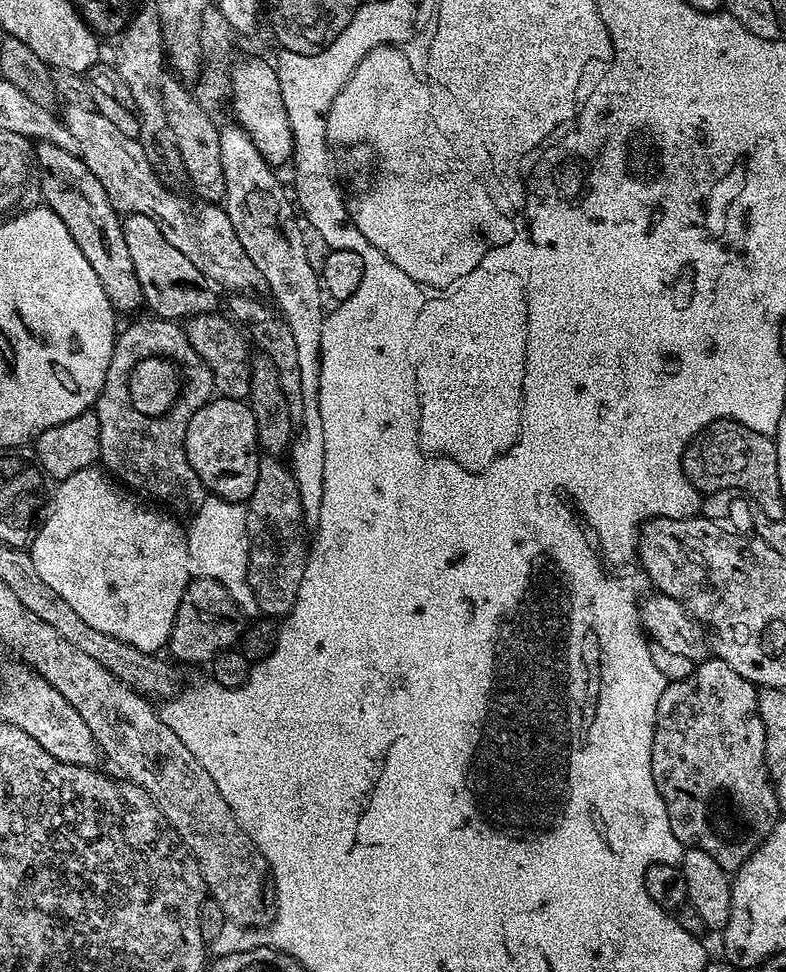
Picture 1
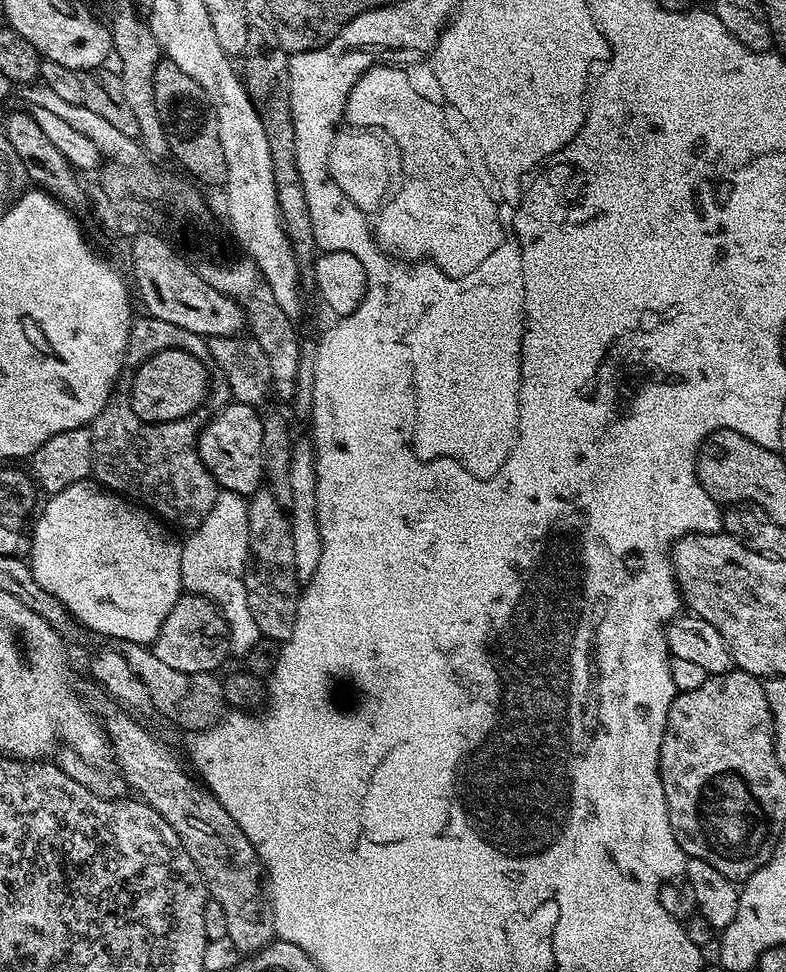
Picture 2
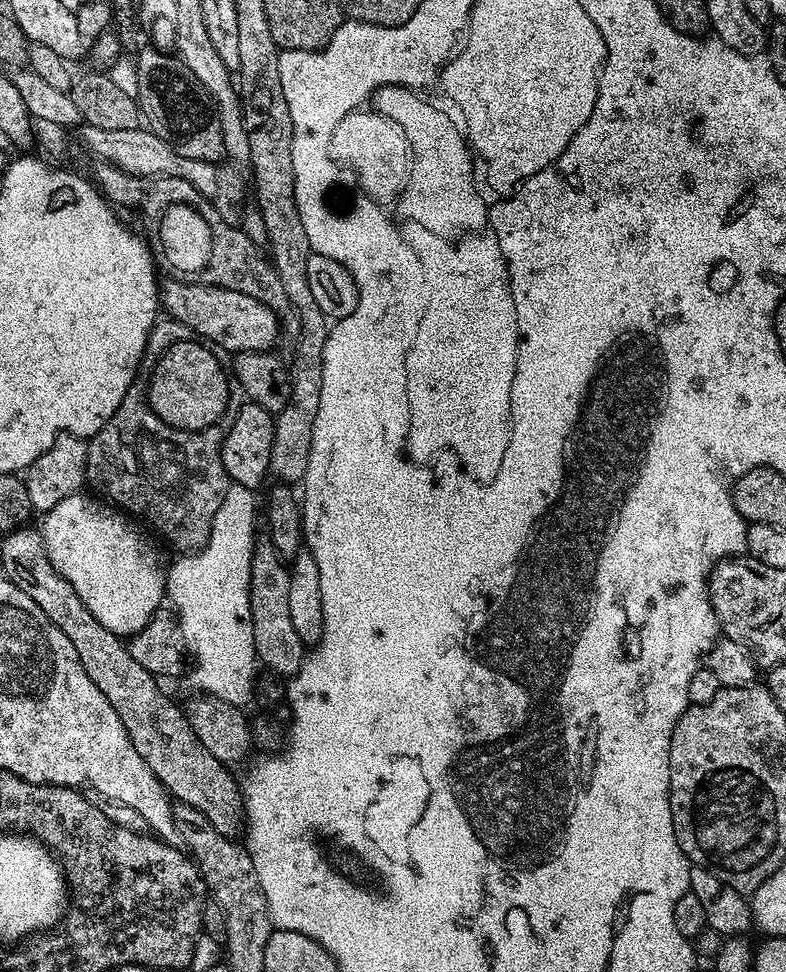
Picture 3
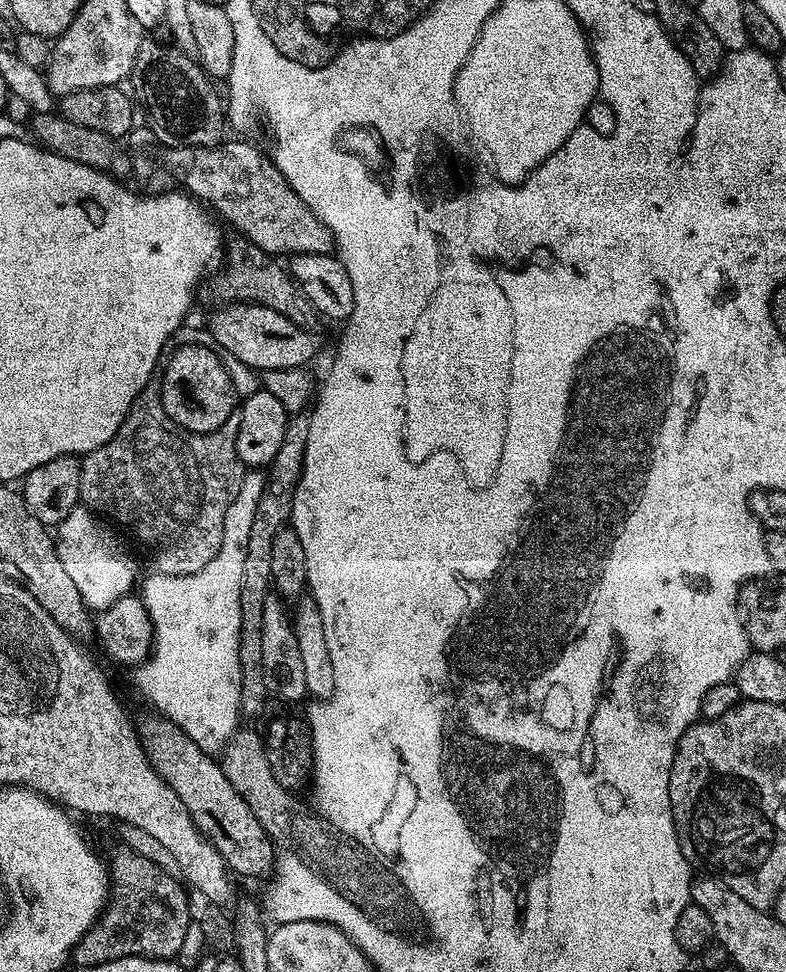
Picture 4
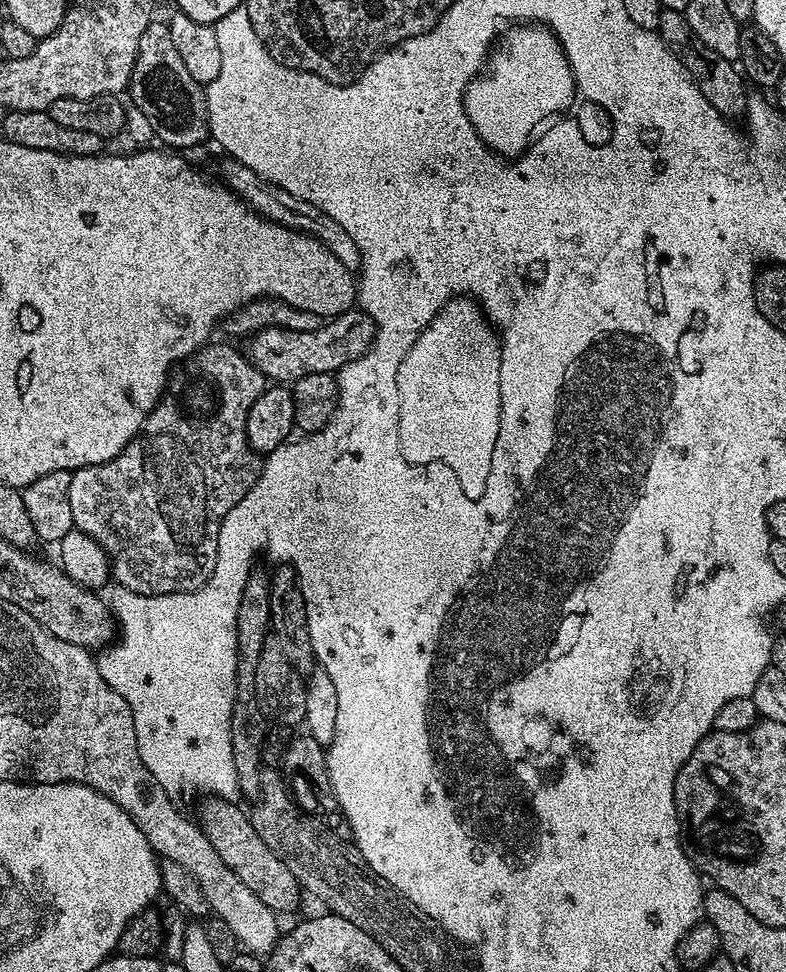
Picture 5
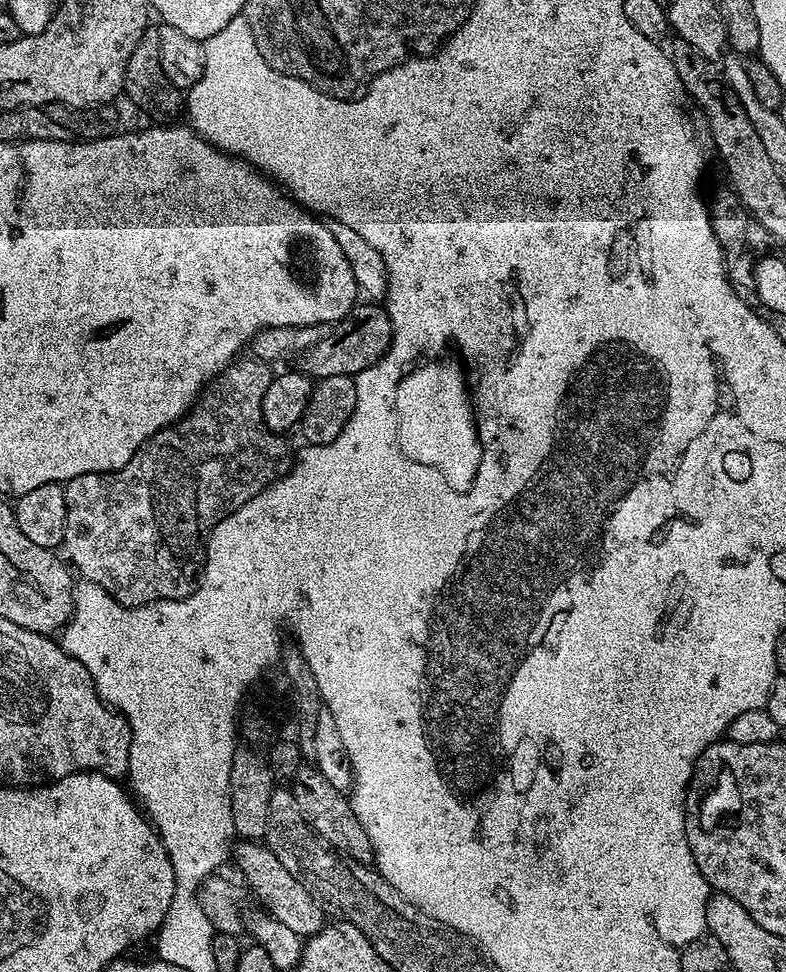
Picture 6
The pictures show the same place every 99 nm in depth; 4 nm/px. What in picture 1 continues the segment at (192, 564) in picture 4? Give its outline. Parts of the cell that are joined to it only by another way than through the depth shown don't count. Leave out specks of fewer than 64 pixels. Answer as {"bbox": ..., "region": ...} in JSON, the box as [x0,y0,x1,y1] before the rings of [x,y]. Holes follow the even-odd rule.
{"bbox":[94,355,214,509],"region":[[[127,355],[113,356],[106,370],[106,382],[94,405],[94,411],[100,418],[99,463],[129,489],[145,492],[172,508],[191,509],[201,499],[202,485],[200,479],[192,474],[192,467],[184,453],[186,426],[192,415],[208,403],[214,392],[213,385],[207,379],[200,380],[193,388],[185,387],[163,416],[144,416],[131,404],[128,382],[138,360],[135,355]]]}

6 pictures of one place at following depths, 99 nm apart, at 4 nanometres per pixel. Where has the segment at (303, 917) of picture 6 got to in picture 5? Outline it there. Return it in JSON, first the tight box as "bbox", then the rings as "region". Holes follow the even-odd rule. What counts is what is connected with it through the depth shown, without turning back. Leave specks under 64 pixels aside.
{"bbox":[198,794,302,914],"region":[[[212,794],[207,799],[200,808],[198,823],[206,838],[210,838],[210,846],[218,850],[218,858],[222,858],[222,862],[226,862],[226,866],[234,870],[234,874],[242,878],[242,883],[249,890],[254,890],[254,894],[262,898],[262,902],[266,902],[266,906],[270,906],[273,912],[283,914],[294,911],[302,897],[300,883],[294,874],[290,874],[286,862],[282,862],[282,858],[278,858],[278,854],[274,854],[274,850],[270,850],[262,838],[258,838],[258,830],[254,830],[251,815],[245,809],[243,812],[238,805],[224,800],[228,798]]]}

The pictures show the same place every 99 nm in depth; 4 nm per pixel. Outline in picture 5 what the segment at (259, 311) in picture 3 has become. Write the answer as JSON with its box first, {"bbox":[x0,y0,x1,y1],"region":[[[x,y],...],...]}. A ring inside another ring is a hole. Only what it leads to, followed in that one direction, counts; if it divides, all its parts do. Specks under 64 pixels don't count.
{"bbox":[246,310,376,386],"region":[[[349,310],[321,323],[318,330],[299,332],[285,328],[264,328],[261,332],[253,332],[246,355],[269,381],[280,386],[291,386],[298,378],[306,378],[306,374],[339,372],[342,366],[354,362],[354,358],[362,358],[362,354],[370,350],[375,337],[376,327],[370,314],[363,310]]]}

